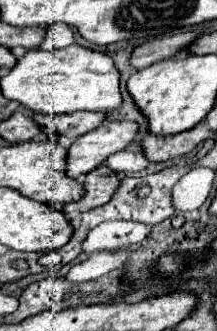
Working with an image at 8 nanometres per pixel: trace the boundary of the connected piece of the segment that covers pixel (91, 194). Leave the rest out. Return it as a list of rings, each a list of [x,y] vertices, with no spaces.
[[[106,165],[90,171],[90,175],[86,175],[84,179],[84,187],[86,187],[86,195],[80,201],[68,203],[64,205],[64,213],[72,213],[72,211],[92,211],[96,207],[106,205],[114,193],[120,187],[120,177],[116,171],[108,169]]]

